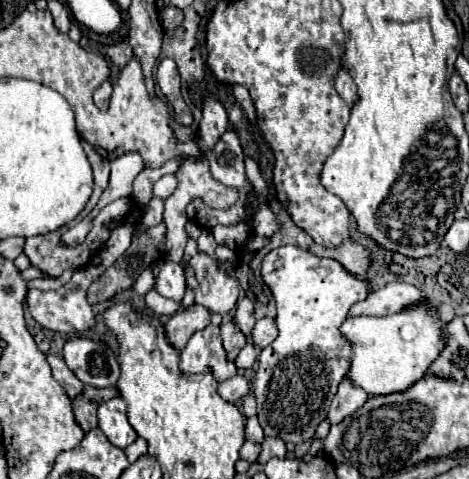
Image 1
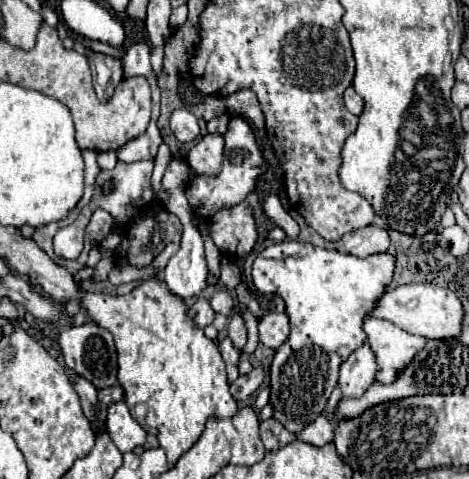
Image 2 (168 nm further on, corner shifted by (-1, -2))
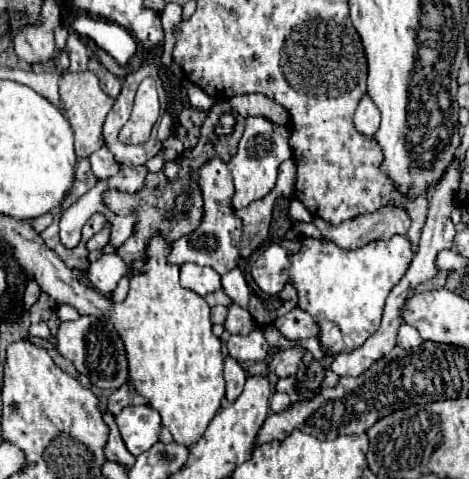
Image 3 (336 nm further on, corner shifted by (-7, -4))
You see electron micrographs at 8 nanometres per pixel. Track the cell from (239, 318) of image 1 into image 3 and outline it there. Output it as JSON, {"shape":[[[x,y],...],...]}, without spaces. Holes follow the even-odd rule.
{"shape":[[[261,329],[251,331],[249,335],[231,335],[231,339],[227,341],[227,349],[229,355],[233,359],[237,359],[239,363],[243,361],[263,361],[267,357],[269,351],[269,343],[263,337]]]}

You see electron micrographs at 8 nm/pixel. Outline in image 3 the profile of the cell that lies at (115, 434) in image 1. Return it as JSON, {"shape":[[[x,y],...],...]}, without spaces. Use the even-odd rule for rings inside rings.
{"shape":[[[149,405],[127,407],[115,417],[127,449],[137,457],[147,451],[161,435],[161,417]]]}

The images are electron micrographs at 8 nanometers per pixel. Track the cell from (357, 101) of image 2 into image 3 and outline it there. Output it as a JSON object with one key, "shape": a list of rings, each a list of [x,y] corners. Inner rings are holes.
{"shape":[[[365,95],[355,111],[355,117],[353,117],[353,123],[355,123],[355,129],[365,135],[365,137],[375,137],[377,129],[379,129],[379,109],[375,107],[375,103],[371,101],[369,95]]]}

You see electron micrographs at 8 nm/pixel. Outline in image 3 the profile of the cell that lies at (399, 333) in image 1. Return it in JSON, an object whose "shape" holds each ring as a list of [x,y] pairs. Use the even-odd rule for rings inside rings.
{"shape":[[[403,325],[403,329],[399,329],[399,337],[397,337],[397,345],[403,345],[405,349],[415,349],[415,347],[419,347],[423,343],[423,339],[421,339],[421,335],[419,335],[419,331],[415,329],[415,327],[411,327],[411,325]]]}

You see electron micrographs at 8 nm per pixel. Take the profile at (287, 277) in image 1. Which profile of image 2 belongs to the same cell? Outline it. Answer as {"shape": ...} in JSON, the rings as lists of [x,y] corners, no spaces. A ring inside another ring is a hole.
{"shape":[[[275,243],[257,255],[253,283],[261,293],[275,293],[285,301],[285,313],[291,323],[291,335],[275,351],[269,369],[273,419],[287,431],[299,433],[325,411],[327,399],[337,385],[341,363],[365,343],[361,323],[389,285],[393,269],[395,257],[389,253],[359,259],[311,243]]]}

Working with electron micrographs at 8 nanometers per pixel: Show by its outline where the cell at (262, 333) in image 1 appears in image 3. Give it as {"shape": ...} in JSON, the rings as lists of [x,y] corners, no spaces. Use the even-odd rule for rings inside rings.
{"shape":[[[295,307],[295,309],[291,309],[289,313],[285,313],[283,317],[279,317],[279,319],[275,321],[275,327],[277,327],[287,339],[291,339],[291,341],[309,339],[309,337],[317,337],[317,335],[319,335],[319,327],[317,327],[315,319],[313,319],[307,311],[299,309],[299,307]]]}

